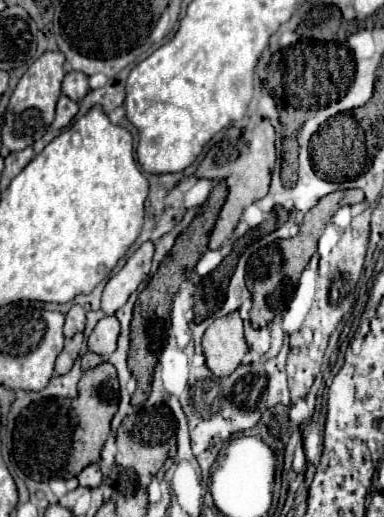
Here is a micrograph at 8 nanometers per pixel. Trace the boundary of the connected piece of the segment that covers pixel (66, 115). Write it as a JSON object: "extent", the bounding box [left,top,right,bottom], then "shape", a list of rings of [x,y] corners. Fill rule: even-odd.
{"extent":[53,96,79,130],"shape":[[[61,96],[59,102],[57,102],[57,114],[55,114],[55,120],[53,120],[53,128],[63,130],[63,128],[71,126],[77,112],[79,112],[79,104],[73,102],[67,96]]]}

